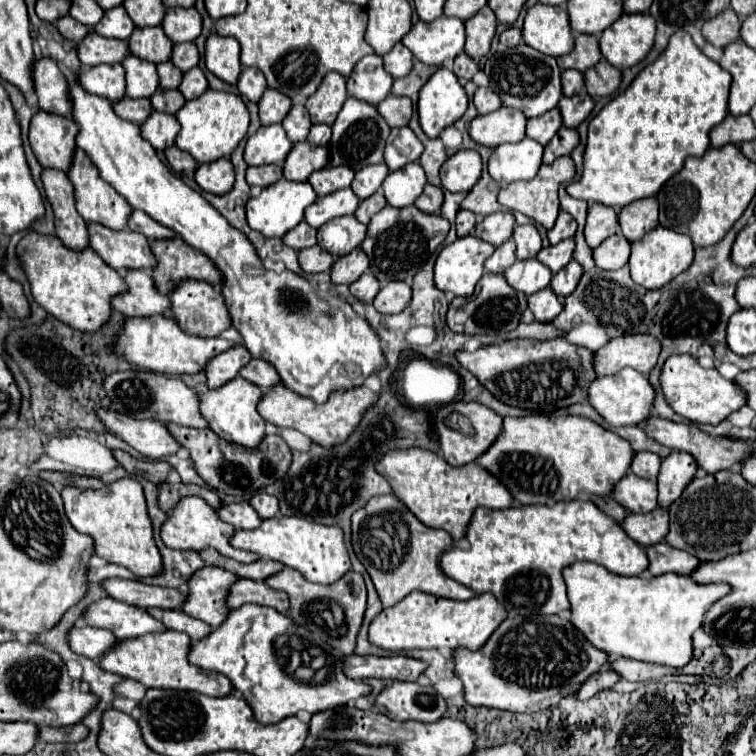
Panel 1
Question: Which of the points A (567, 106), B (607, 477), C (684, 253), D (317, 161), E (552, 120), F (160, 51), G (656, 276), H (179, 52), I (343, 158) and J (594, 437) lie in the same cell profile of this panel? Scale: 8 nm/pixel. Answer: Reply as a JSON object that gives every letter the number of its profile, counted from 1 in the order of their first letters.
{"A":1,"B":2,"C":3,"D":4,"E":5,"F":6,"G":3,"H":7,"I":8,"J":2}

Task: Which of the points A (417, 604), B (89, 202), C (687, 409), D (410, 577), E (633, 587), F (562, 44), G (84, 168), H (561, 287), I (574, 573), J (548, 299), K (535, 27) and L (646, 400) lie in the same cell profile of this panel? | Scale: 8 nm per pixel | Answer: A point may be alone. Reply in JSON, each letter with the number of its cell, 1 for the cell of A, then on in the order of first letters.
{"A":1,"B":2,"C":3,"D":4,"E":5,"F":6,"G":2,"H":7,"I":5,"J":8,"K":6,"L":9}

